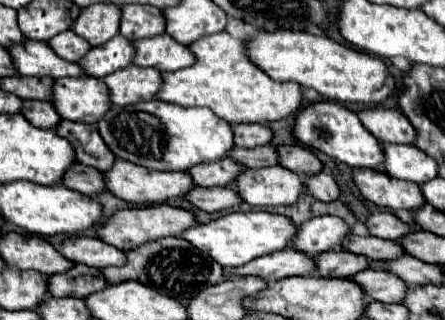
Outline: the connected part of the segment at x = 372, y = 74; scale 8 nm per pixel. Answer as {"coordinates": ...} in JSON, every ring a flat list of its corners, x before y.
{"coordinates":[[282,29,276,33,260,31,248,43,248,57,274,81,294,81,302,87,312,87,330,101,378,105,396,93,394,77,382,59,340,45,330,37]]}

